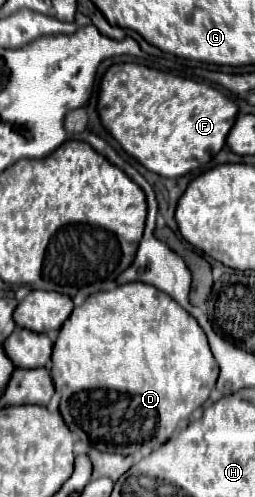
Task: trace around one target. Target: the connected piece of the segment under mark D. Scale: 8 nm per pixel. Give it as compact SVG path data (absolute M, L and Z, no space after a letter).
M133 281L133 283L127 283L127 285L119 285L113 291L89 295L83 305L75 307L73 313L69 315L69 319L59 329L57 341L53 343L51 361L53 361L51 375L53 375L55 391L61 393L59 413L61 413L63 421L67 423L67 427L71 429L73 437L77 441L87 443L93 449L107 451L107 453L119 453L119 455L133 455L135 451L141 451L141 449L161 447L161 443L165 443L173 435L173 431L179 425L179 421L187 419L197 407L201 407L207 401L209 391L215 387L215 381L217 381L217 375L219 375L217 361L215 361L215 357L213 357L213 353L209 349L207 337L205 337L203 329L199 327L199 323L183 307L179 307L175 301L171 301L169 295L165 295L163 291L159 291L159 289L151 287L151 285L145 285L141 281Z

